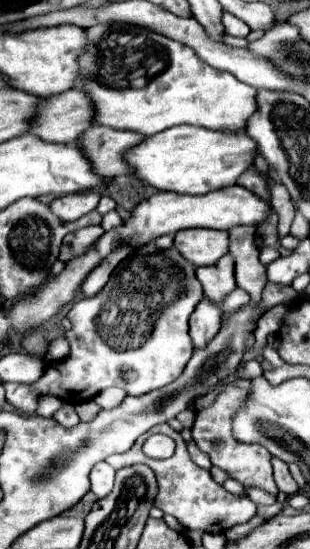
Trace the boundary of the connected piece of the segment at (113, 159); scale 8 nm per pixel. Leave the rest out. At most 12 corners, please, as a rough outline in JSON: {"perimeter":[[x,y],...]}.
{"perimeter":[[96,125],[80,137],[98,175],[132,173],[124,153],[146,135]]}

